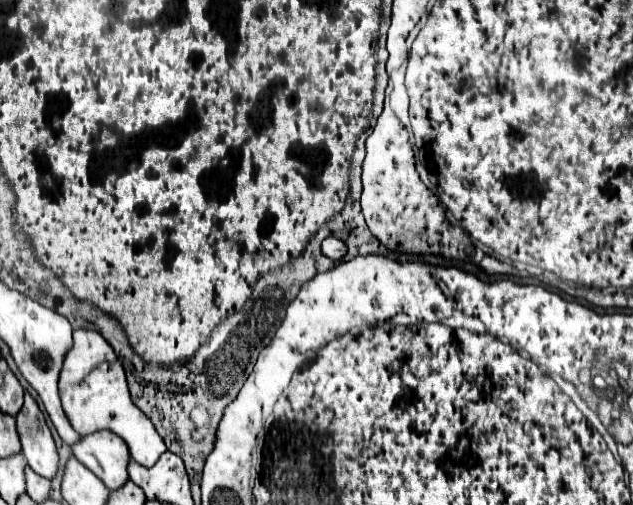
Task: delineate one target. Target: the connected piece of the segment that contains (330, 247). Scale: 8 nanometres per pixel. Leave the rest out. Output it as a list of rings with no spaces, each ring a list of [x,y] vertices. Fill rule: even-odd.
[[[327,237],[323,243],[321,243],[321,253],[333,261],[339,261],[345,253],[347,253],[347,247],[341,239],[335,239],[335,237]]]

